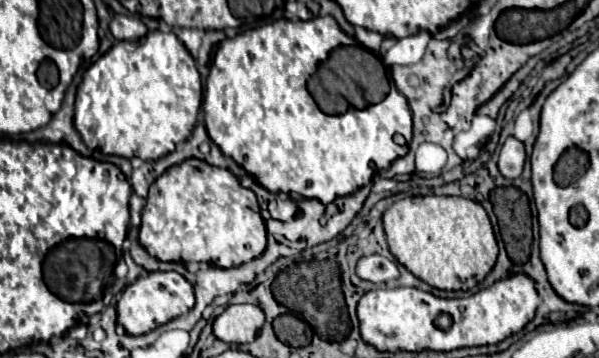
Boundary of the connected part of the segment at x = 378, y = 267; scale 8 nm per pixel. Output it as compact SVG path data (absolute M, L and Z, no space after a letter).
M371 255L371 257L359 259L357 275L361 279L371 281L371 283L389 283L389 281L395 281L399 277L399 269L387 257Z

